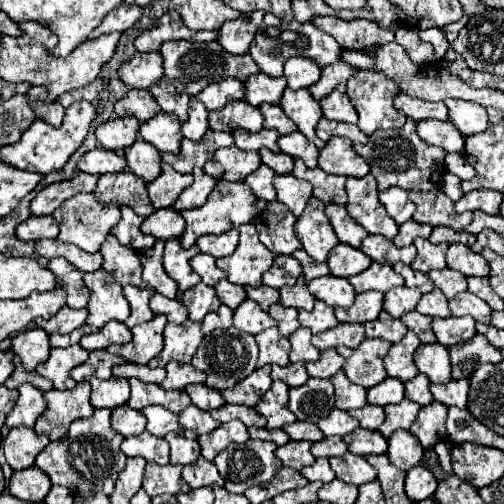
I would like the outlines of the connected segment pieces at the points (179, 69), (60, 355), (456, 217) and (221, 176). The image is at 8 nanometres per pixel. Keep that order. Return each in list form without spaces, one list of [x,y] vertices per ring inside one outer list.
[[[190,40],[164,42],[160,48],[160,54],[164,58],[164,76],[168,78],[168,82],[172,82],[176,90],[188,92],[194,96],[198,92],[202,92],[208,84],[220,82],[228,76],[244,82],[250,74],[258,72],[258,66],[250,58],[250,54],[236,54],[234,56],[234,54],[222,50],[222,46],[218,46],[216,40],[214,42],[190,42]]]
[[[74,344],[68,348],[52,348],[50,350],[50,358],[42,364],[36,366],[36,372],[40,376],[46,376],[54,382],[54,388],[58,390],[66,390],[66,388],[74,388],[76,382],[70,378],[70,370],[82,362],[86,362],[88,352],[82,350],[82,346]]]
[[[438,188],[428,192],[410,192],[410,200],[416,204],[414,220],[418,224],[430,226],[450,226],[454,230],[464,230],[472,222],[472,212],[458,214],[454,202]]]
[[[230,146],[216,150],[214,158],[206,162],[204,172],[216,180],[238,182],[244,180],[248,174],[252,174],[260,164],[262,160],[258,152],[244,152],[236,146]]]

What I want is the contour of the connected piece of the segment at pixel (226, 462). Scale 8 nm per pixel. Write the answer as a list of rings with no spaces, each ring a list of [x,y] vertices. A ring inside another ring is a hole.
[[[248,440],[242,446],[234,444],[214,458],[220,474],[224,476],[224,488],[232,494],[244,494],[250,486],[270,482],[274,474],[282,468],[276,458],[274,442]]]

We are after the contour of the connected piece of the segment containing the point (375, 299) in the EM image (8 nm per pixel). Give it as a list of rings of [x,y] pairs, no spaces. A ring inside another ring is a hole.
[[[374,290],[374,292],[356,294],[356,300],[350,308],[334,308],[334,314],[340,322],[364,324],[378,318],[378,314],[382,312],[382,306],[384,306],[384,294]]]

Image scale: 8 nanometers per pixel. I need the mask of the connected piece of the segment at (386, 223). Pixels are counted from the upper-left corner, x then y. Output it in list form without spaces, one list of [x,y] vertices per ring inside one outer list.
[[[372,174],[364,178],[348,178],[348,214],[362,224],[370,234],[382,234],[386,238],[394,238],[398,234],[398,224],[388,216],[384,206],[378,200],[376,180]]]

